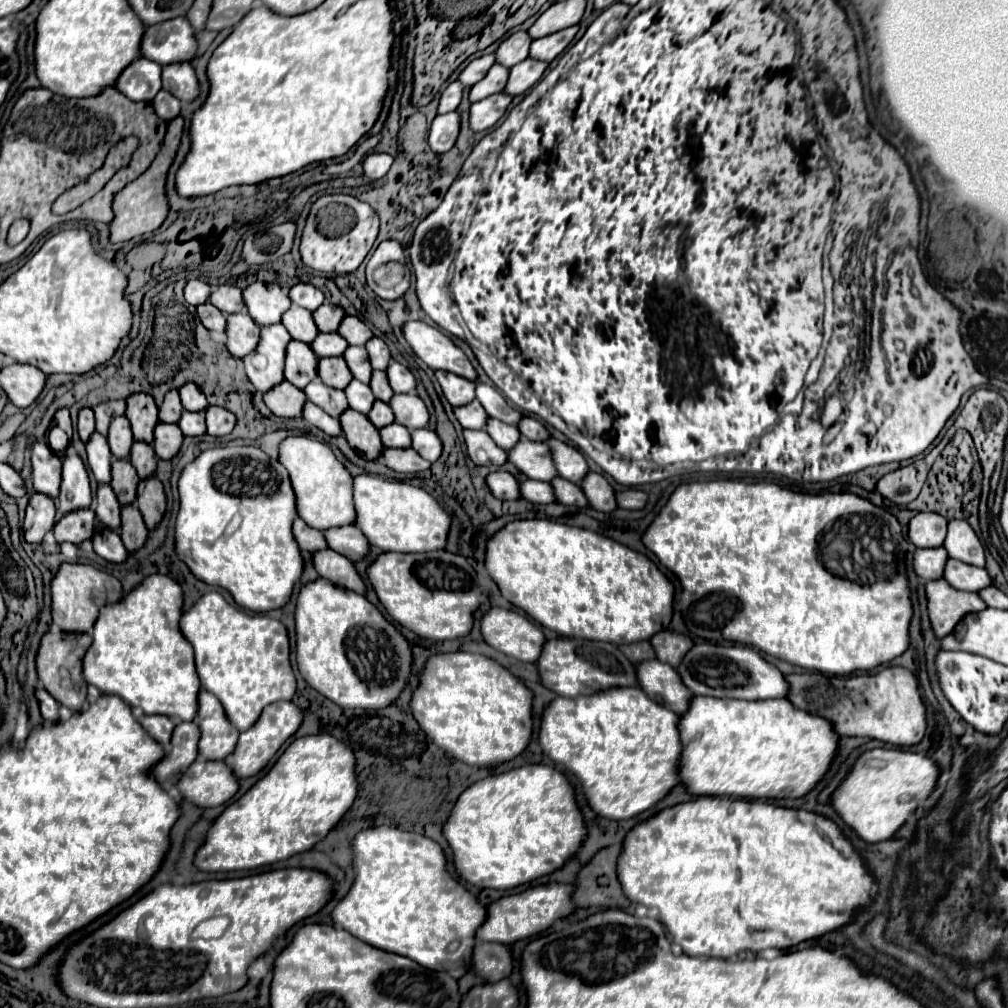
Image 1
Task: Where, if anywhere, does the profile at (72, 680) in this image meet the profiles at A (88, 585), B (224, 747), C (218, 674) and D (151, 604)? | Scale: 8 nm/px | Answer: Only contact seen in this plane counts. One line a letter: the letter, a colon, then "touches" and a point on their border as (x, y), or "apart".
A: touches (70, 631)
B: apart
C: apart
D: touches (85, 655)

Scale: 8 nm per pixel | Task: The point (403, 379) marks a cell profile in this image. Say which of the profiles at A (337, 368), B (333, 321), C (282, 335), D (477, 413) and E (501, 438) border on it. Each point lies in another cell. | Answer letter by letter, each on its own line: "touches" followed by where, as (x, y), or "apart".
A: apart
B: apart
C: apart
D: apart
E: apart

